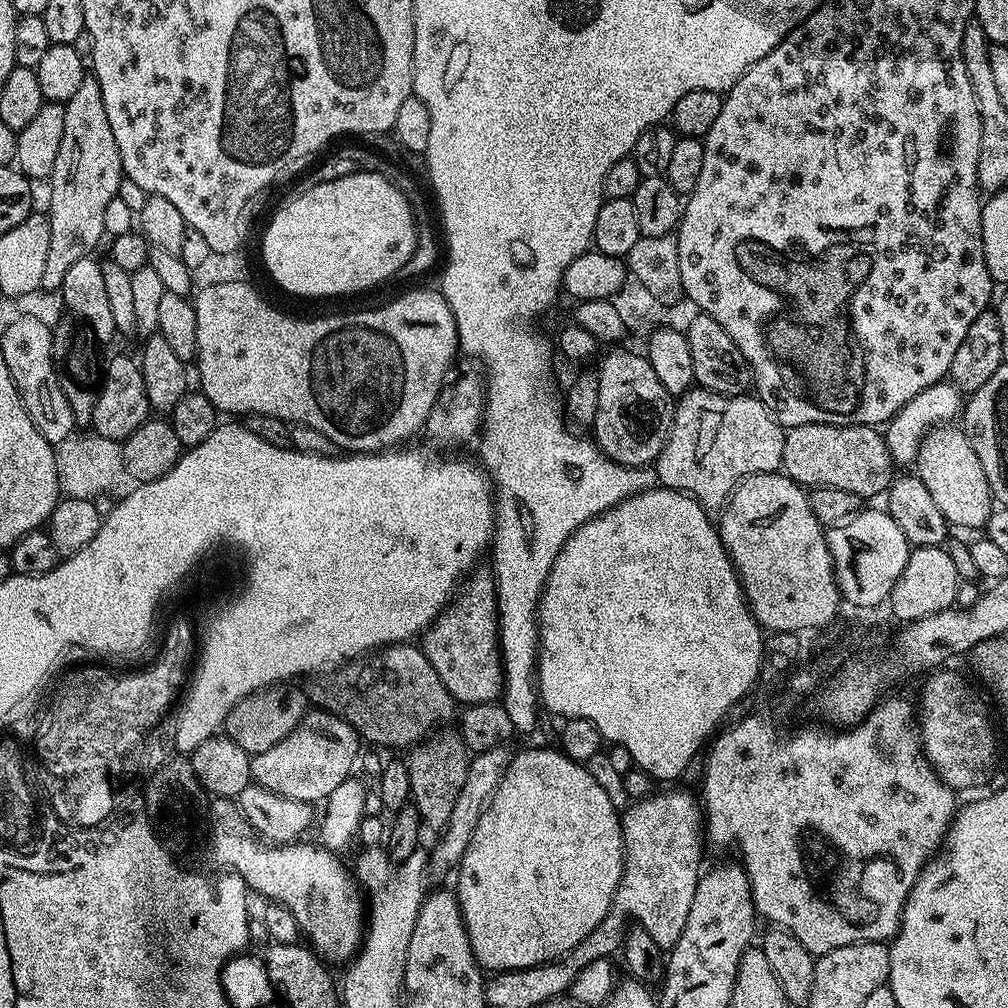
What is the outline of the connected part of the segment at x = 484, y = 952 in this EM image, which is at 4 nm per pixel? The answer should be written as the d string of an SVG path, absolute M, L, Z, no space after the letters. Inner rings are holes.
M555 747L552 748L530 748L526 752L513 755L512 763L508 765L498 790L492 795L488 808L482 814L482 818L478 818L478 826L458 869L460 881L454 885L454 891L460 900L470 946L481 969L492 974L513 972L519 968L533 968L539 964L551 964L553 960L558 960L567 952L576 949L582 938L586 938L612 909L612 899L624 873L624 829L621 813L610 804L609 795L598 786L583 763L571 760L563 752Z

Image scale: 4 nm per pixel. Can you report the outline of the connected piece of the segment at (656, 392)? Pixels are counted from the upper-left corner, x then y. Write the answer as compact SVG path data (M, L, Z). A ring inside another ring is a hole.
M612 352L598 367L598 414L594 418L591 431L596 432L594 443L611 460L627 468L643 468L651 465L663 450L668 440L668 431L672 428L674 397L658 382L654 366L650 366L647 355L636 352Z

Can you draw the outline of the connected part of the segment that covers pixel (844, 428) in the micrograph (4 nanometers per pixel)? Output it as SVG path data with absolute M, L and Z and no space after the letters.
M803 424L787 429L784 434L782 471L797 484L809 489L834 486L862 498L876 496L879 492L881 495L887 493L888 485L894 479L892 468L894 469L894 461L888 443L884 440L884 432L870 424Z

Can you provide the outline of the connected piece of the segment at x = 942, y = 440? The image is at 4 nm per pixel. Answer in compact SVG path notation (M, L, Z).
M956 426L932 429L920 443L914 468L949 525L980 529L987 525L994 511L994 497L990 482L986 482L986 470L982 470L982 462L978 462L978 454L974 454L974 446L970 446L963 430Z

